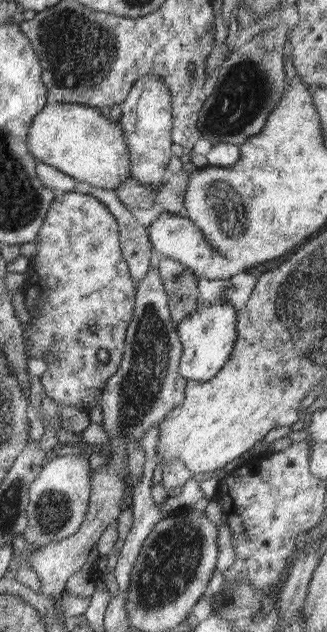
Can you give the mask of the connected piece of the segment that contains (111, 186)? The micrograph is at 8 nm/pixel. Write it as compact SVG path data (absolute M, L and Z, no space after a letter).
M49 102L33 119L26 147L37 161L46 163L60 172L71 176L77 183L116 191L125 180L130 179L130 151L124 139L121 124L111 122L106 112L81 104Z

